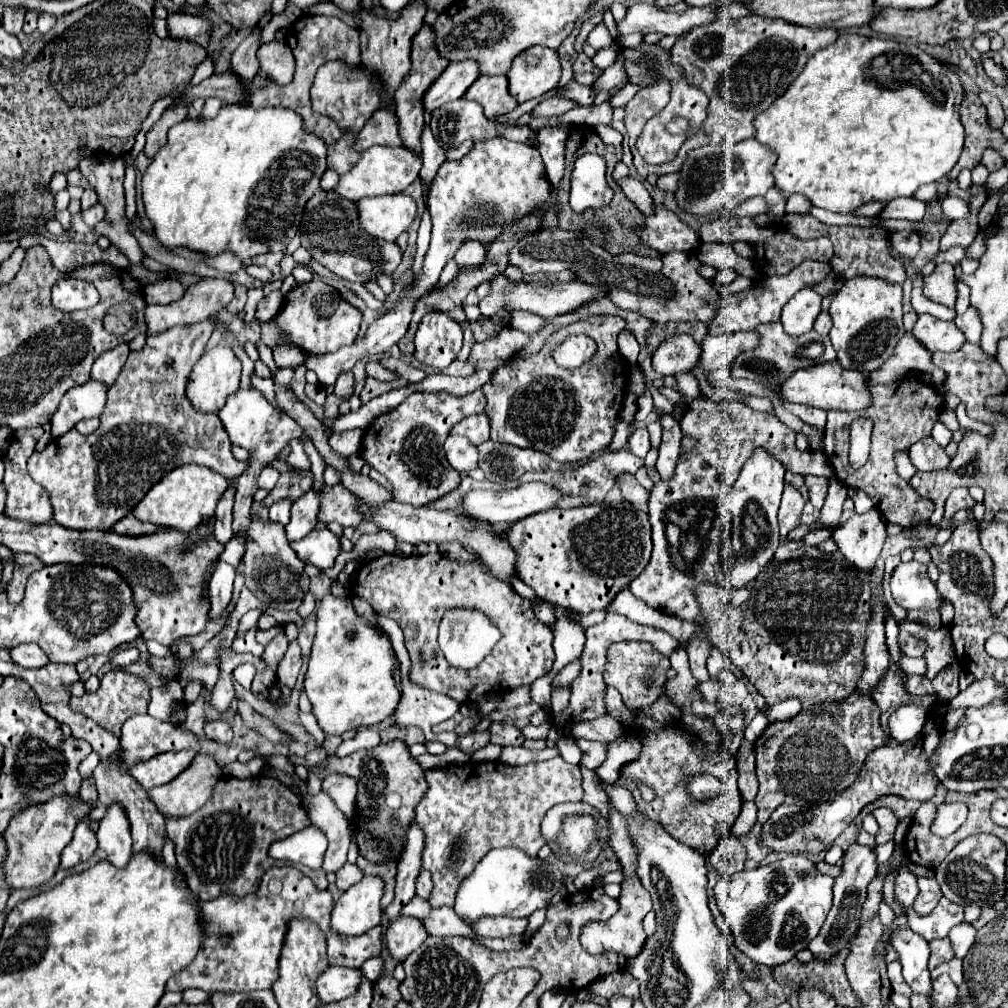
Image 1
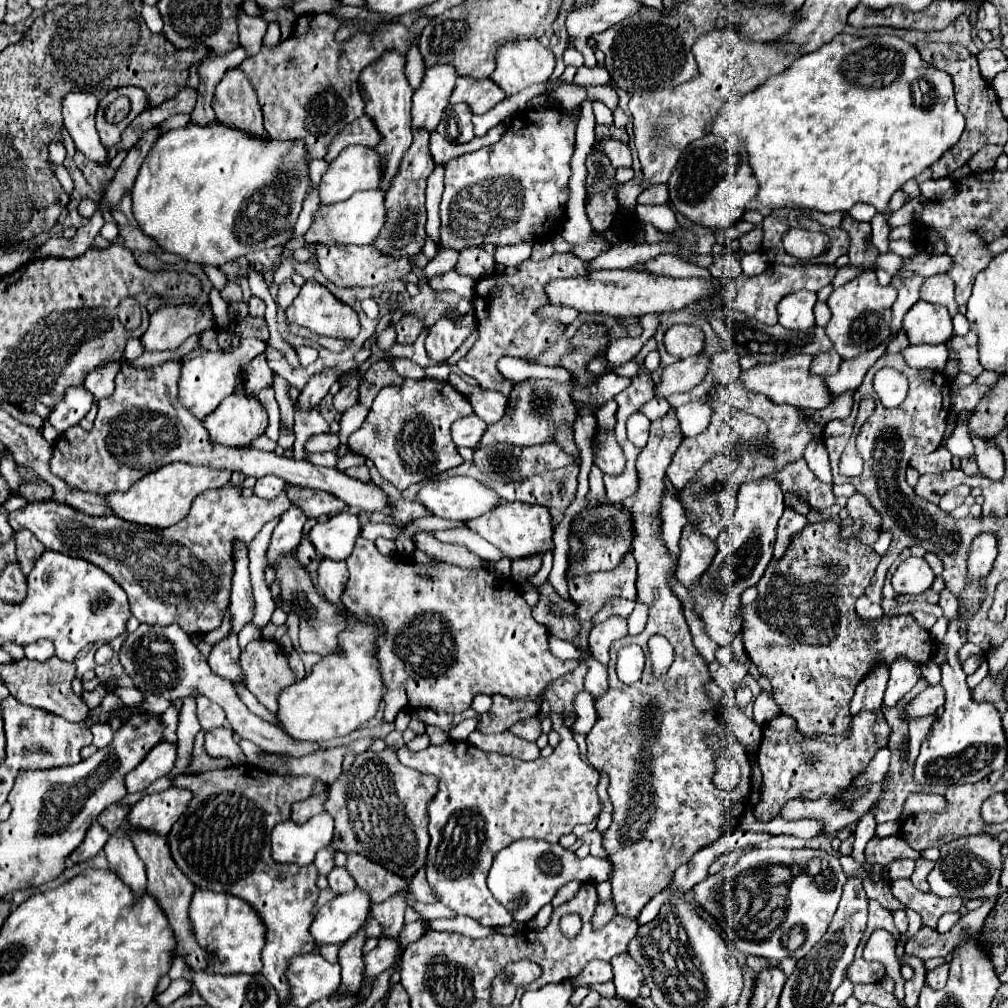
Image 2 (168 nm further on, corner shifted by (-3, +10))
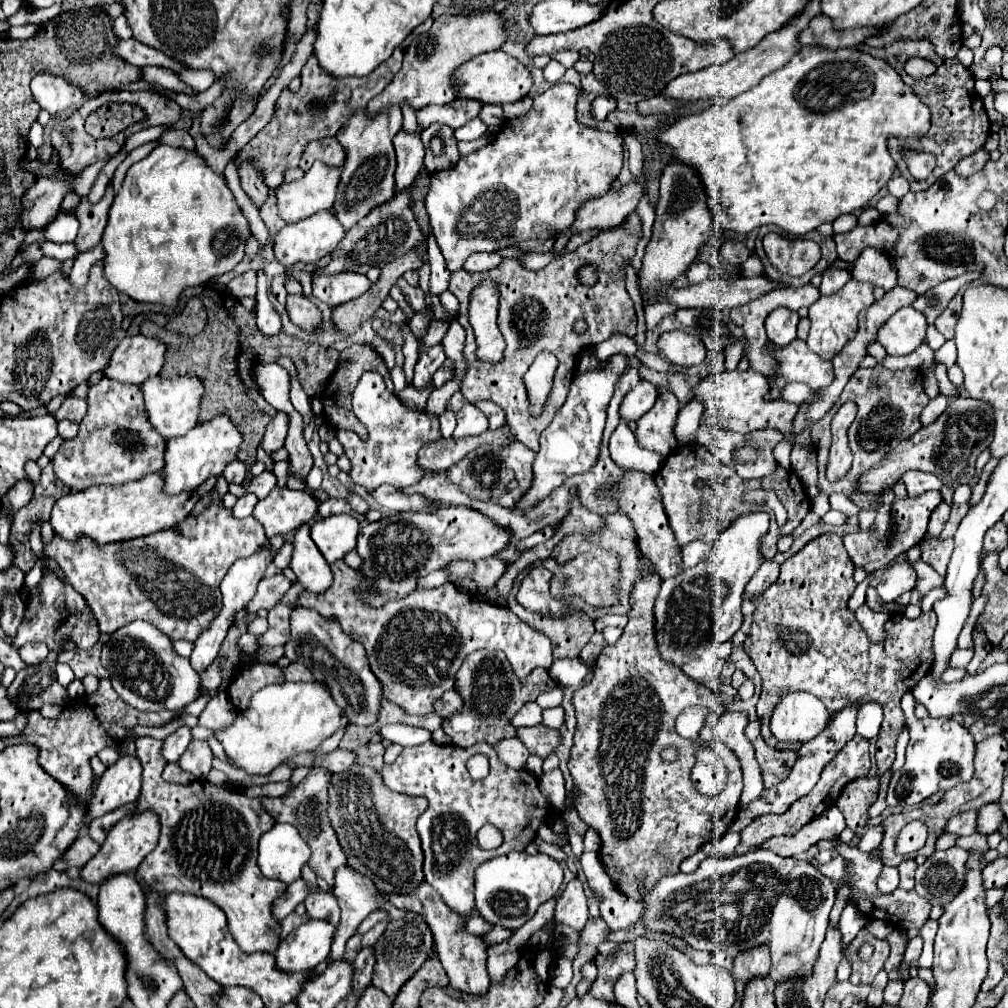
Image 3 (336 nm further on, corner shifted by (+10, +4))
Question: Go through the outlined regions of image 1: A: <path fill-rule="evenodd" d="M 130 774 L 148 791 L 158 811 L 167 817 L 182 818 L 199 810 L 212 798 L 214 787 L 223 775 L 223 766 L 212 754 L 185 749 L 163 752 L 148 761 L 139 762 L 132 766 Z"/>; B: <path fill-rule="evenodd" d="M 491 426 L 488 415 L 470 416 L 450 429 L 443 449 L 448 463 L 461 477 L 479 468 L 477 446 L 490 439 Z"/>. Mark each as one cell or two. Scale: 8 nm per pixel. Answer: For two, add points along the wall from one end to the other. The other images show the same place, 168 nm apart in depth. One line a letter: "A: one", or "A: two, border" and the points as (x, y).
A: two, border (197, 753), (187, 768), (178, 775), (166, 783), (155, 785), (147, 790)
B: two, border (449, 435), (463, 435), (476, 446)

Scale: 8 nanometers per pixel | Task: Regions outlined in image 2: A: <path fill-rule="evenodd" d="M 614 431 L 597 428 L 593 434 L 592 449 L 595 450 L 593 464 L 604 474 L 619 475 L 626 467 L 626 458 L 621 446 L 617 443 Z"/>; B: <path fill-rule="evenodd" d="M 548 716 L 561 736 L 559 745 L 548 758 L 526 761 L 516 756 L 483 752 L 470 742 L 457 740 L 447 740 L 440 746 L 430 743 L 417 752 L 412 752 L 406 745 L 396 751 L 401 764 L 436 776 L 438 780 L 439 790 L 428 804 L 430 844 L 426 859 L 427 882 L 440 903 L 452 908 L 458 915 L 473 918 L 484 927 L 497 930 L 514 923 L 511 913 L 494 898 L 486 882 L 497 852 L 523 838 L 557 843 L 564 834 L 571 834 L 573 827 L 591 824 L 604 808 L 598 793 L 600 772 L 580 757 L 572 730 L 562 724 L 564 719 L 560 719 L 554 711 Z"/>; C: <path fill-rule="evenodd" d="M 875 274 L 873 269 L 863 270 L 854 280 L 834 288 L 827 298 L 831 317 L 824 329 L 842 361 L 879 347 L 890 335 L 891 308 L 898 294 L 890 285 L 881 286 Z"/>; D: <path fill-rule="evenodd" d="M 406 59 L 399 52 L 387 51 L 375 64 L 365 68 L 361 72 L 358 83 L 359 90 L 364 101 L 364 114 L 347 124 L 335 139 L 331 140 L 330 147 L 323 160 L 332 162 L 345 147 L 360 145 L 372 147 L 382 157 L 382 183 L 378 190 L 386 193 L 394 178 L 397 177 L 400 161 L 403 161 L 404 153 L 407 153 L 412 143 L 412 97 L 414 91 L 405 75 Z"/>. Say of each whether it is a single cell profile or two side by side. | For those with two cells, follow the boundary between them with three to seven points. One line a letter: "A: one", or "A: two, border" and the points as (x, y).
A: one
B: one
C: one
D: two, border (364, 112), (372, 121), (379, 135), (378, 142), (372, 147)

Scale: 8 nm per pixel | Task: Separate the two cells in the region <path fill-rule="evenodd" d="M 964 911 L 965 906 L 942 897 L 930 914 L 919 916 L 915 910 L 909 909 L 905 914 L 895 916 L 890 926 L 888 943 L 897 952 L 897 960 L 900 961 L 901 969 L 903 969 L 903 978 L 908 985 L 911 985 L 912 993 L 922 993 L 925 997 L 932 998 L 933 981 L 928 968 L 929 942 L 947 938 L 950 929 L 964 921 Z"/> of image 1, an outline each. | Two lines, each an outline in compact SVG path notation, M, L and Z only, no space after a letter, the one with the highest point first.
M942 897L930 914L919 916L913 909L906 913L911 930L920 934L924 940L932 942L935 939L947 938L950 929L964 921L964 911L965 906Z
M907 913L895 917L890 926L888 943L897 952L903 978L911 985L912 993L922 993L932 998L933 981L928 968L929 942L911 930Z

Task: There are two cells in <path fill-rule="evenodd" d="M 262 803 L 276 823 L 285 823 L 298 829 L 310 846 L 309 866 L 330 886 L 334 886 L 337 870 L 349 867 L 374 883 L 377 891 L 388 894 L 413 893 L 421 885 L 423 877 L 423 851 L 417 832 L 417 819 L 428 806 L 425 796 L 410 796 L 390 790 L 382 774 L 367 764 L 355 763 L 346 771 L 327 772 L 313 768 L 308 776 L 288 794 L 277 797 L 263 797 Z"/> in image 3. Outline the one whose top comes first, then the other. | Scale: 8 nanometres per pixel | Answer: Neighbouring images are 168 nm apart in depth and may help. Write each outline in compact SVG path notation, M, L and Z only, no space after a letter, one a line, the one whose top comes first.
M359 763L346 771L331 773L328 796L327 819L346 855L347 867L368 878L377 891L400 895L413 893L415 887L424 880L423 851L417 832L417 819L426 811L428 799L425 796L410 796L390 790L384 783L382 774L373 766Z
M313 768L308 776L288 794L277 797L263 797L262 803L276 823L285 823L298 829L310 846L309 866L314 869L317 876L321 876L330 886L334 886L337 870L347 867L347 859L339 845L338 837L327 819L328 786L331 772L324 769Z

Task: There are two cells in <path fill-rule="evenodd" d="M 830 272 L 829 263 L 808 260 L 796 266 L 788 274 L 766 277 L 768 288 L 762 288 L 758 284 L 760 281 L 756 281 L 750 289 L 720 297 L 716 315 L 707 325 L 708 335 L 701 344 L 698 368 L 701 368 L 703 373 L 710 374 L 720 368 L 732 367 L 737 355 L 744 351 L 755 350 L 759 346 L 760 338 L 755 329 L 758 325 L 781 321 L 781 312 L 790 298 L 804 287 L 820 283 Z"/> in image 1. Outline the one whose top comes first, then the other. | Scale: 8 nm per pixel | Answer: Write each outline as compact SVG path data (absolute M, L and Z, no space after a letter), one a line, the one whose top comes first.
M808 260L796 266L788 274L766 277L765 281L768 281L768 288L762 288L758 284L760 281L756 281L750 289L727 295L726 297L720 297L716 315L707 325L708 333L710 335L720 335L736 331L755 330L760 324L779 322L781 321L783 307L796 292L799 292L804 287L820 283L830 272L829 263Z
M756 329L720 335L708 333L701 344L698 368L701 368L703 373L710 374L720 368L732 367L737 355L755 350L759 343L760 338Z

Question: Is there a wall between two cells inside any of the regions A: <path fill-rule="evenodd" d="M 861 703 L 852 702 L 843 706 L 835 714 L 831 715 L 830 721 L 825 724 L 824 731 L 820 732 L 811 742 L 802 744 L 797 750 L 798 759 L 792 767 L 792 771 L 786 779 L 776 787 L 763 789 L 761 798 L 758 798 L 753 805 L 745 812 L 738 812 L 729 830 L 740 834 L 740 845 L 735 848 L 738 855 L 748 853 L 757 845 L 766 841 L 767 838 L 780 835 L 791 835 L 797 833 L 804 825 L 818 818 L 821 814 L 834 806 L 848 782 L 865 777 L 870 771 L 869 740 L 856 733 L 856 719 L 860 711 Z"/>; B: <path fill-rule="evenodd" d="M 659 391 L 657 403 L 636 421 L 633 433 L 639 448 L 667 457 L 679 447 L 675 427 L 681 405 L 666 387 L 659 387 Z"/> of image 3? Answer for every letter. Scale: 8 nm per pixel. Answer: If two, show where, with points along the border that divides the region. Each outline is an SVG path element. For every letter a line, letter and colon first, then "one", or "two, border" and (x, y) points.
A: two, border (857, 733), (823, 767), (811, 790), (781, 813), (755, 816), (738, 832)
B: one

